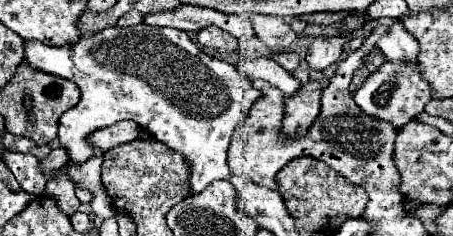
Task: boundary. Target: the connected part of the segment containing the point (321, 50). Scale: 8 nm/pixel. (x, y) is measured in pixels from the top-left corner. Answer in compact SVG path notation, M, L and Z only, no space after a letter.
M329 36L329 38L319 38L311 44L307 56L305 56L305 62L309 66L309 70L327 70L331 68L333 64L339 62L339 56L341 56L341 46L343 46L345 38L337 38L337 36Z

